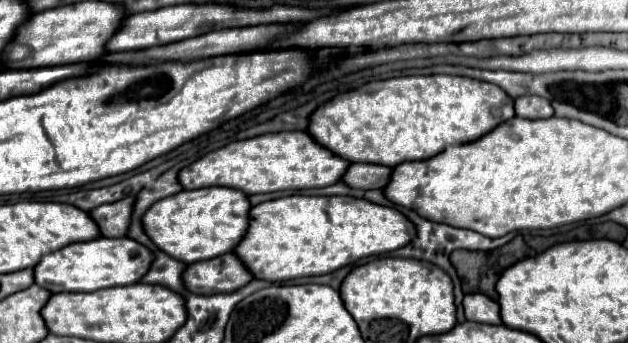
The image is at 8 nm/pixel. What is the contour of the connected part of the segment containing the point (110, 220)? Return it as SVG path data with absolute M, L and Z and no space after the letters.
M134 196L122 198L114 204L102 204L90 212L90 216L100 226L102 236L106 238L122 238L128 234L134 210Z

